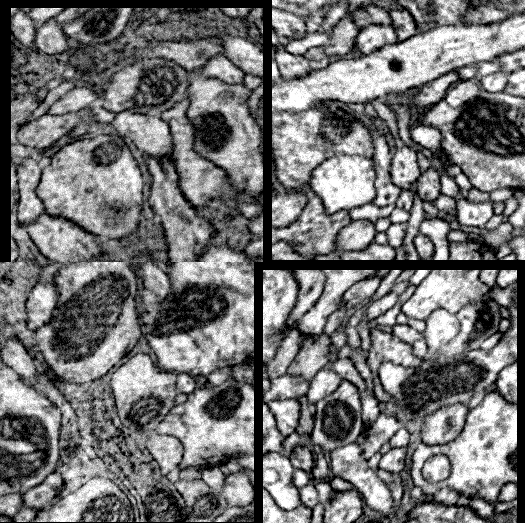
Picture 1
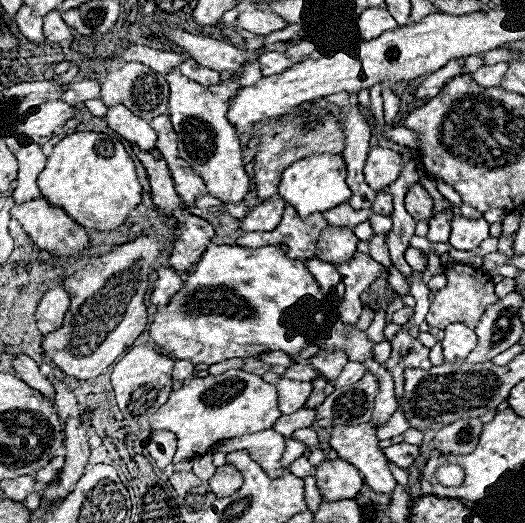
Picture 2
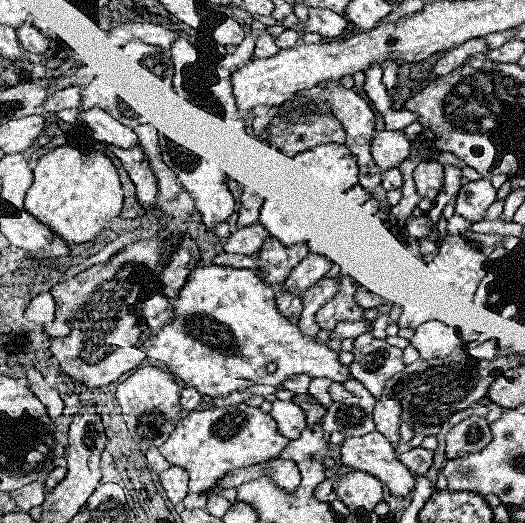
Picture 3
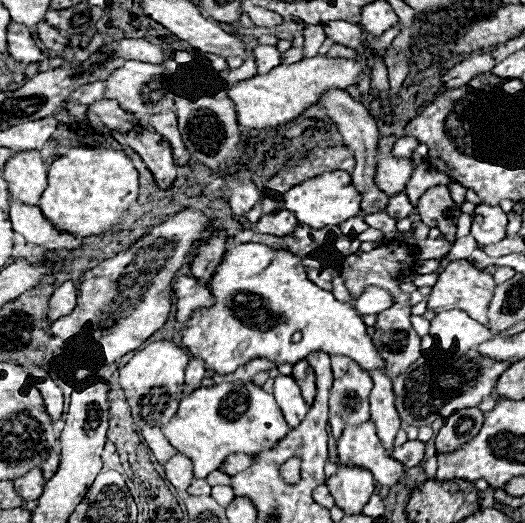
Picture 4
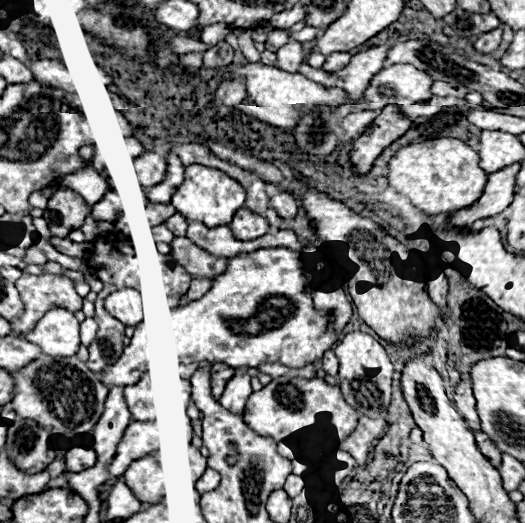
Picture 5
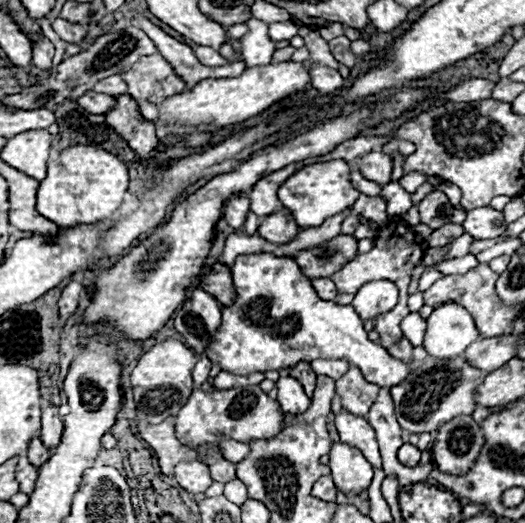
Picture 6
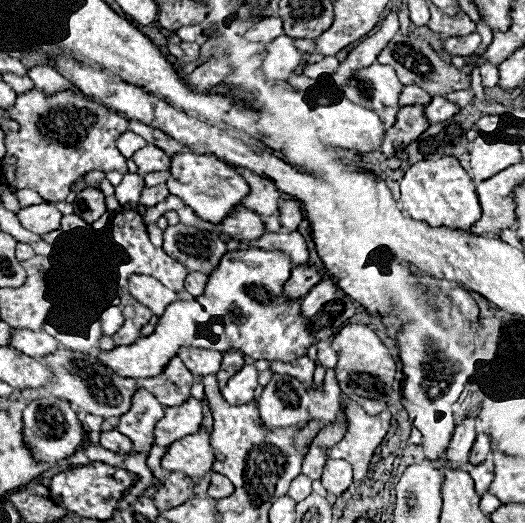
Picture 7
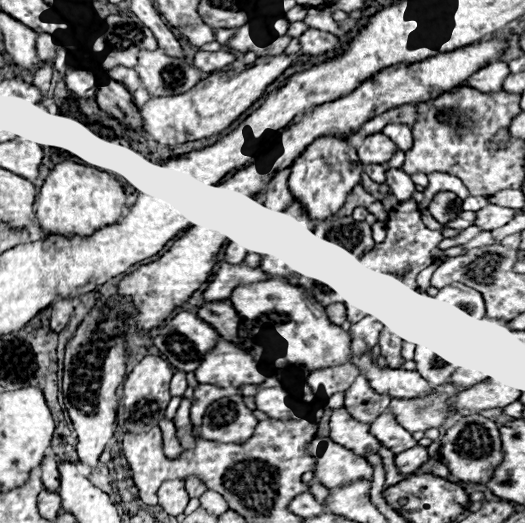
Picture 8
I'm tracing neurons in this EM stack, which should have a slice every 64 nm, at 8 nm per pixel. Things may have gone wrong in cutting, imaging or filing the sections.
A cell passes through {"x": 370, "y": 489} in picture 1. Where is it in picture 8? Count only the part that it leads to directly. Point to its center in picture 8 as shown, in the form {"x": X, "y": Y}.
{"x": 346, "y": 430}

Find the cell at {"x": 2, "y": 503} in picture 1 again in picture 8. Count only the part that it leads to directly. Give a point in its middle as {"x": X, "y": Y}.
{"x": 50, "y": 504}

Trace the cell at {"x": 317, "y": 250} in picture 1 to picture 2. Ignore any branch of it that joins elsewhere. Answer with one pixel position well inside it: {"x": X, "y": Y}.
{"x": 296, "y": 236}

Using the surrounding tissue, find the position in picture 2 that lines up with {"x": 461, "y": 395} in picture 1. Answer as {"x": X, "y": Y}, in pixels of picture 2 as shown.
{"x": 477, "y": 407}

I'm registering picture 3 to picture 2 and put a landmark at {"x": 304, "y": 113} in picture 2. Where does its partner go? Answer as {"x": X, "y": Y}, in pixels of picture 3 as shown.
{"x": 302, "y": 101}

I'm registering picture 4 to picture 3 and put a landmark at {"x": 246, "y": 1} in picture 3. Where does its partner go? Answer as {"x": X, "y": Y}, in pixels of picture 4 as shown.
{"x": 251, "y": 15}

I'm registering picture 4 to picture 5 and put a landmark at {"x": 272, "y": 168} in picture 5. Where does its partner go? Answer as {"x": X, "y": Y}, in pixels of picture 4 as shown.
{"x": 256, "y": 170}

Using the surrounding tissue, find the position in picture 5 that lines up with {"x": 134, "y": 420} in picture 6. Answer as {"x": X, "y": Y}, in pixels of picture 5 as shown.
{"x": 391, "y": 413}

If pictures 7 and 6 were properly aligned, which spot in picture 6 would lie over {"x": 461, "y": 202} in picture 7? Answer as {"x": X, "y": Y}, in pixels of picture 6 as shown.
{"x": 57, "y": 197}

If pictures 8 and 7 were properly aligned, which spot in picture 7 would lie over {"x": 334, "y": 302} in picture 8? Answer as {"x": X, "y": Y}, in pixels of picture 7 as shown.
{"x": 195, "y": 272}

